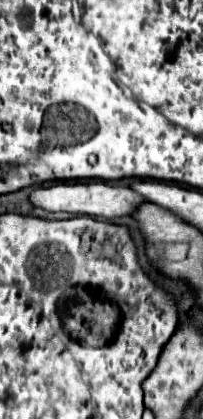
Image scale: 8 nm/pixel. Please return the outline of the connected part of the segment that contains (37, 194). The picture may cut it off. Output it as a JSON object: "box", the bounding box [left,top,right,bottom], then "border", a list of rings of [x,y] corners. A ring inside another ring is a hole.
{"box":[30,183,146,219],"border":[[[56,183],[52,187],[38,187],[32,191],[30,201],[36,207],[42,207],[46,211],[66,211],[66,213],[84,213],[84,215],[92,215],[92,217],[106,217],[106,219],[114,219],[114,217],[122,217],[122,215],[132,215],[132,211],[136,211],[146,199],[136,193],[130,187],[112,187],[106,183]]]}

